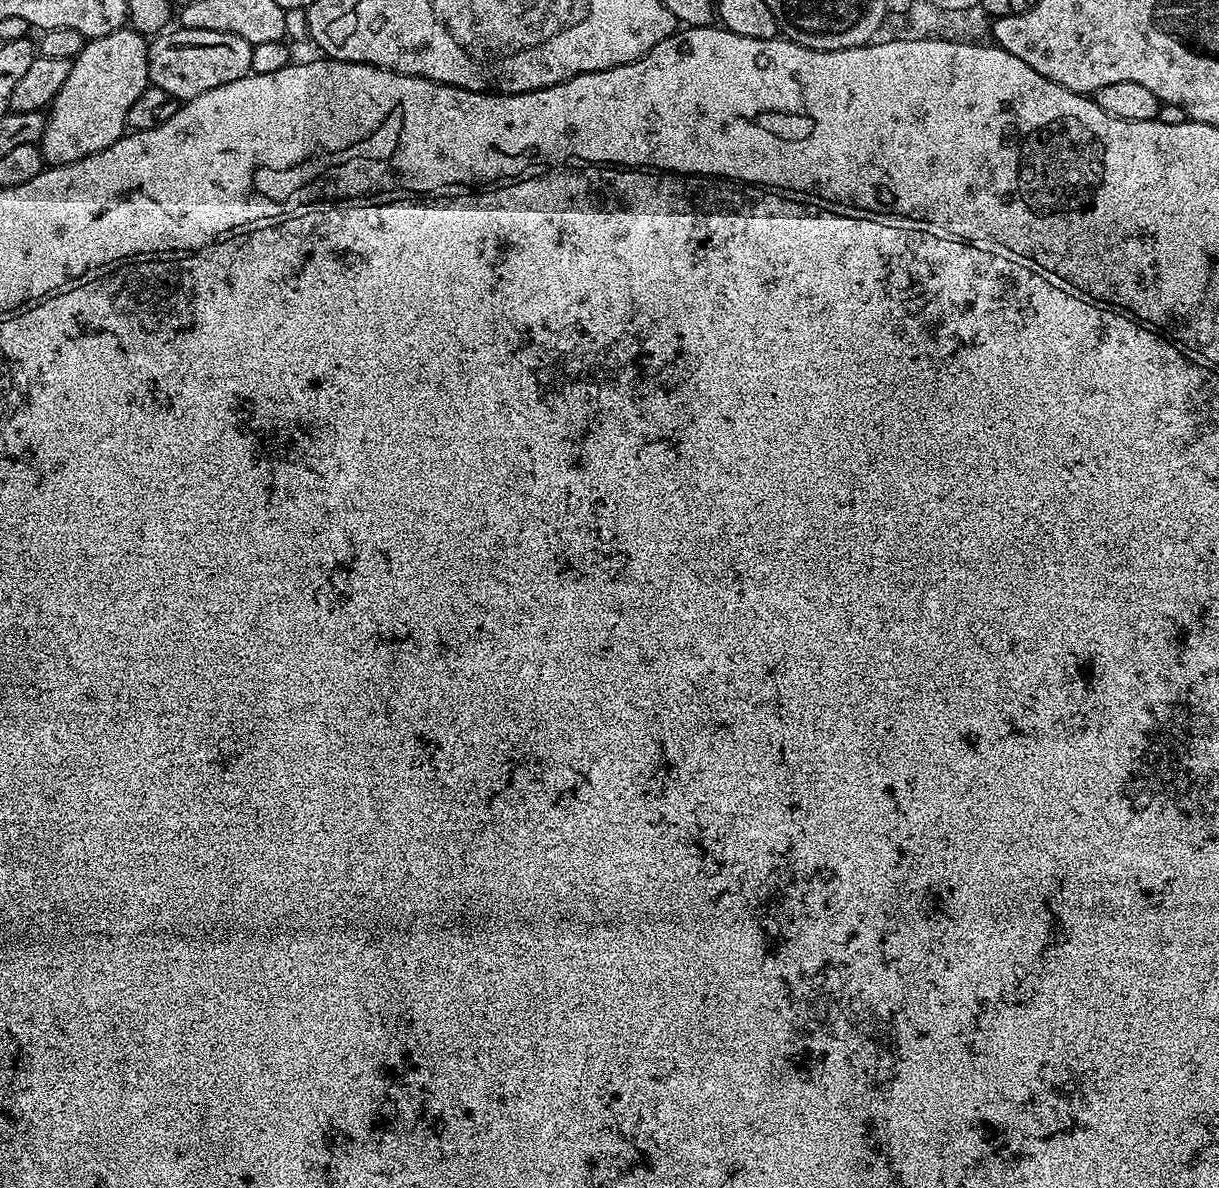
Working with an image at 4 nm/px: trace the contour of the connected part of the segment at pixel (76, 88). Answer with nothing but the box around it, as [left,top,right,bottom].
[39,26,150,165]

